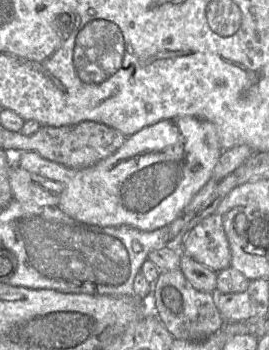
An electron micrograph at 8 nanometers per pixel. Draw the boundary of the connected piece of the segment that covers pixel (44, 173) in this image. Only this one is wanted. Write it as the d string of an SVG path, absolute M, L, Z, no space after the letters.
M193 116L174 117L146 126L128 136L110 156L83 168L67 168L47 160L33 151L22 151L18 166L44 178L64 185L57 207L71 218L97 226L128 225L142 231L152 231L169 225L211 179L223 148L216 126Z

